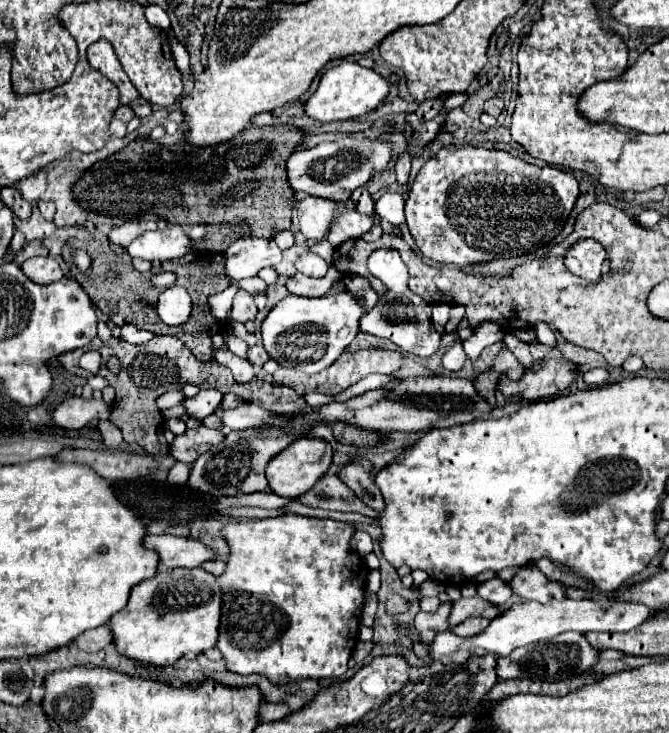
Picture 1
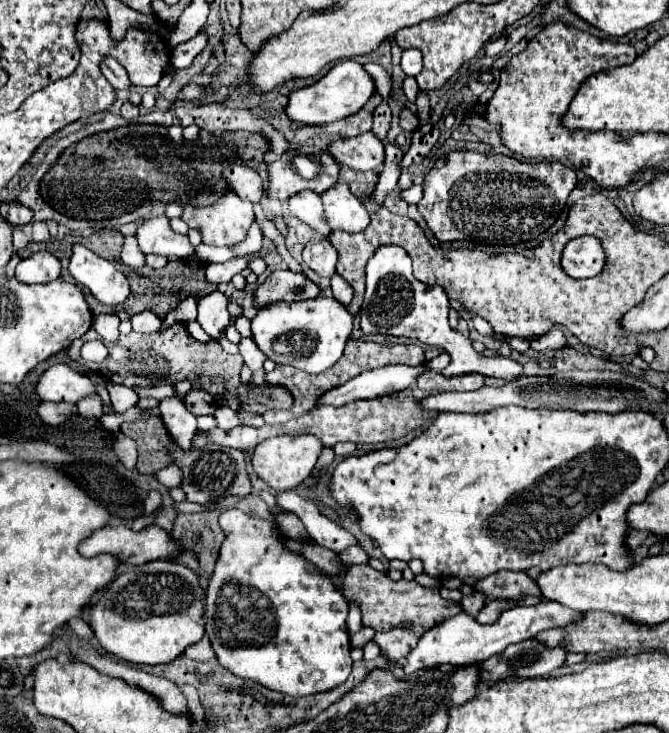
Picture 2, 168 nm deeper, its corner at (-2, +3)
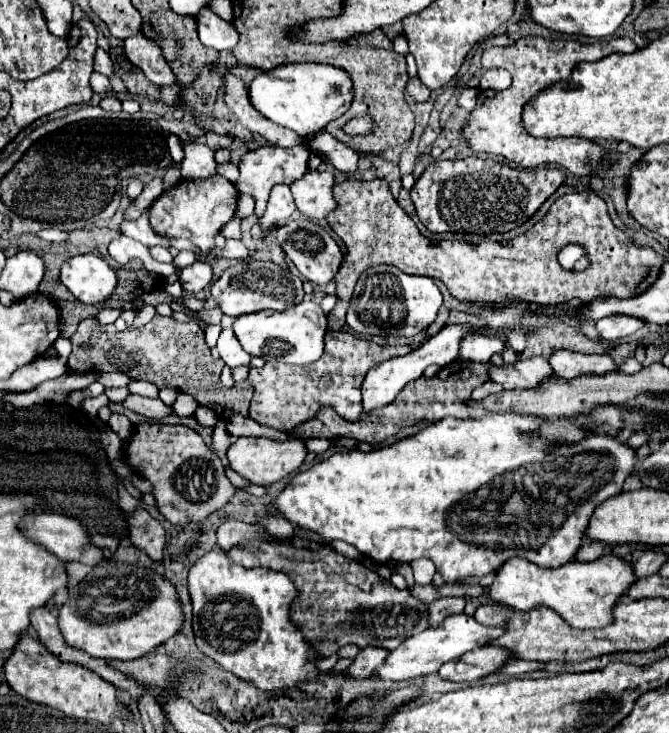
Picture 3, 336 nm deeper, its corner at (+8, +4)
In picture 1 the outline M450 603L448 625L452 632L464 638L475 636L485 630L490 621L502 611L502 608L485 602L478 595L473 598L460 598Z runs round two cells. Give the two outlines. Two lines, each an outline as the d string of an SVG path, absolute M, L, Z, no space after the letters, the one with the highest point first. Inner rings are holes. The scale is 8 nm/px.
M478 595L473 598L460 598L450 603L451 609L448 618L450 628L458 626L458 624L461 624L464 620L471 617L486 617L491 621L501 614L502 611L502 608L485 602L484 599Z
M471 617L464 620L461 624L458 624L458 626L451 628L451 630L455 632L457 636L469 638L485 630L489 624L490 619L486 617Z

